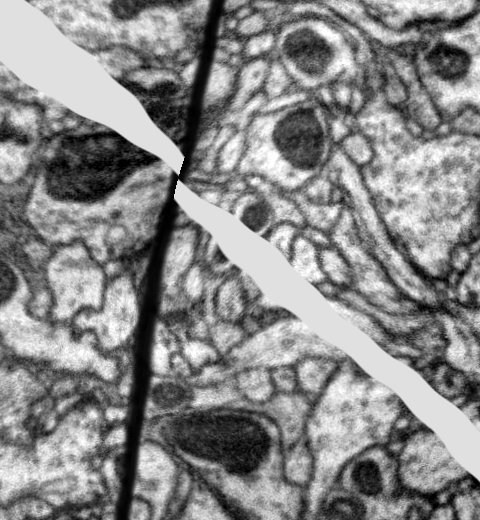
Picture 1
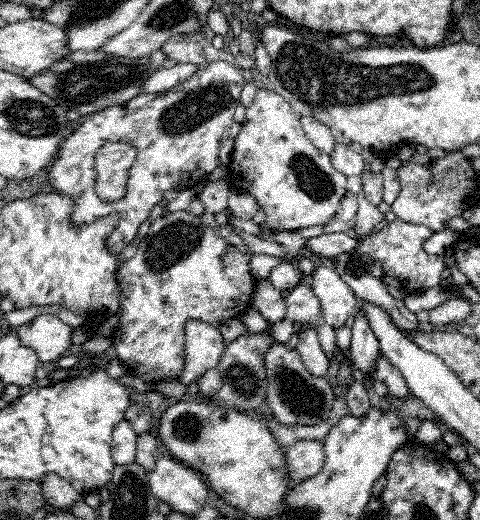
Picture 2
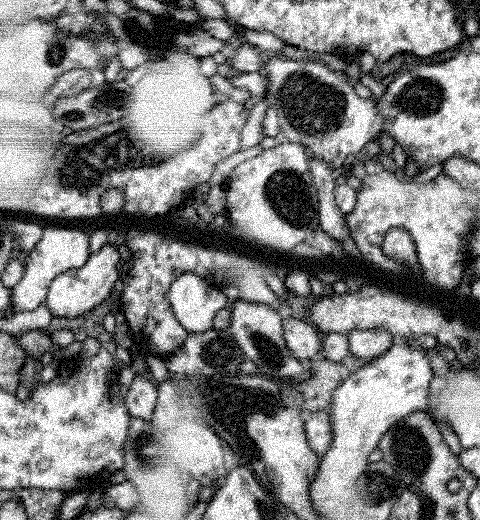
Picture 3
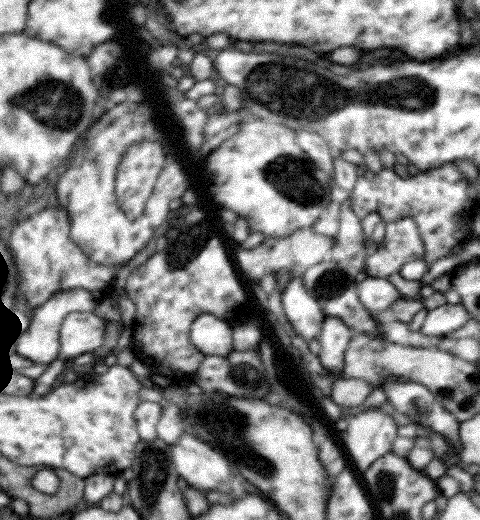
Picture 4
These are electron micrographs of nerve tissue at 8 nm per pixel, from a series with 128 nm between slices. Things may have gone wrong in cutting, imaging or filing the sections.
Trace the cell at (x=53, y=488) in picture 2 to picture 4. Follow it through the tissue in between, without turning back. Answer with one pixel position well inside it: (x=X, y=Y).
(x=96, y=487)

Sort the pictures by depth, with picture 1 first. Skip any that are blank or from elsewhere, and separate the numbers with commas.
1, 3, 4, 2

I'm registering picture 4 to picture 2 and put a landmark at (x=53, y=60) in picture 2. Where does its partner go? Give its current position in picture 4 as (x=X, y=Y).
(x=94, y=33)

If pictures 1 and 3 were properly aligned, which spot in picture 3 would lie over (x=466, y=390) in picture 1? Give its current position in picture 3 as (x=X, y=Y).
(x=479, y=353)

